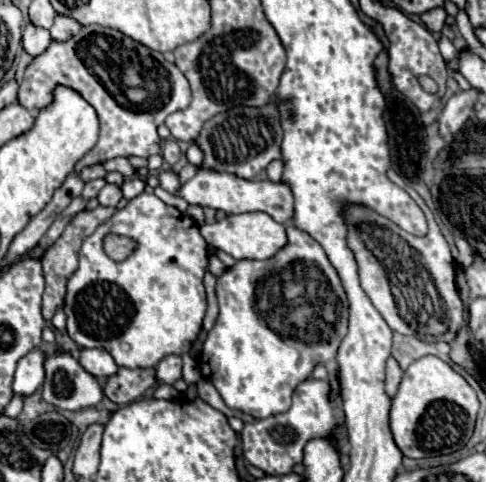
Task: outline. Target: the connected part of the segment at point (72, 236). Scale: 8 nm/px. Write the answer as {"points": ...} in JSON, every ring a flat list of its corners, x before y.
{"points":[[96,207,94,211,90,209,84,209,80,213,74,215,74,219,68,223,68,227,64,229,62,237,40,257,42,261,42,267,44,267,44,277,46,277,46,291,44,291,44,301,42,301,42,315,46,321,52,319,54,311,58,305,64,303,64,293,66,293,66,283,68,283,68,277,72,277,72,273,76,271,76,265,78,265,78,253,80,253,80,245,86,237,90,237,96,227,100,223,104,223,110,215,116,213,116,207]]}

